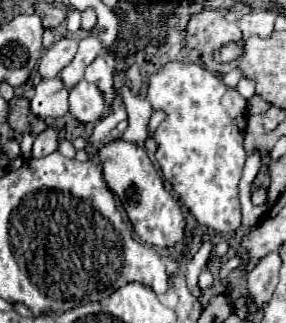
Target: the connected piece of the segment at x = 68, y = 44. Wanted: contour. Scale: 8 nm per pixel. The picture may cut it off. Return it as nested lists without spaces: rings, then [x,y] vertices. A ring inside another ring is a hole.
[[[60,39],[56,41],[52,47],[48,47],[40,59],[38,65],[38,73],[44,79],[52,79],[58,77],[60,71],[74,59],[74,53],[78,49],[78,41],[76,39]]]

